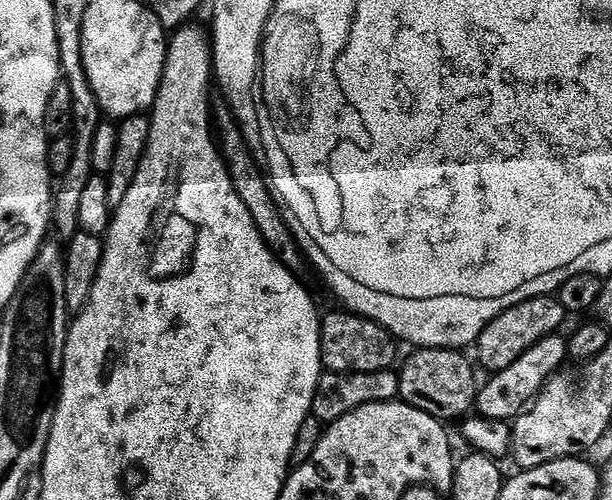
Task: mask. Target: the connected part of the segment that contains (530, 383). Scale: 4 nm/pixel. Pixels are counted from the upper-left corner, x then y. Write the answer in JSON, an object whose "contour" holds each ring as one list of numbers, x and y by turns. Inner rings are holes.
{"contour":[[559,333,544,338,534,348,530,348,510,368,502,368,491,375,488,383,479,387,476,395,475,409,481,418,493,418,507,422,515,420,525,413,539,396,544,385,551,380,552,375,559,371,568,358,567,341]]}

